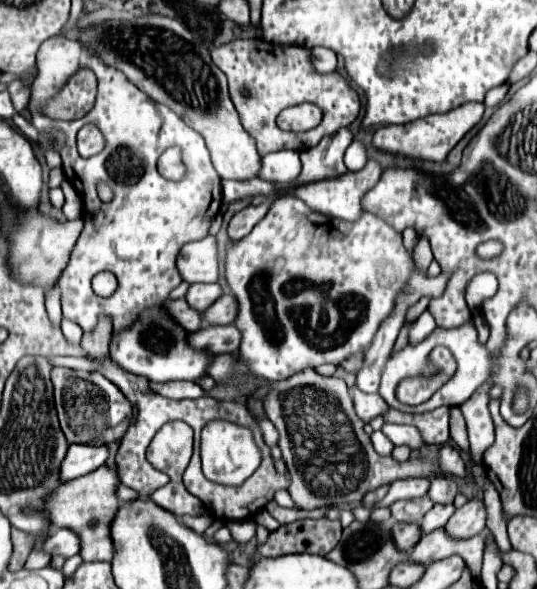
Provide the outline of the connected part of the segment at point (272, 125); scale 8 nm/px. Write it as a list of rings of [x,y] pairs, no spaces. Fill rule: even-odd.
[[[236,39],[212,51],[212,61],[228,77],[230,99],[240,115],[242,127],[256,141],[258,153],[266,155],[280,149],[306,151],[324,135],[336,133],[340,127],[348,127],[358,117],[360,97],[346,83],[340,73],[318,73],[310,65],[310,55],[304,47],[274,46],[264,39]],[[298,101],[312,101],[324,111],[324,119],[316,129],[304,133],[282,131],[276,125],[280,109],[292,107]]]

